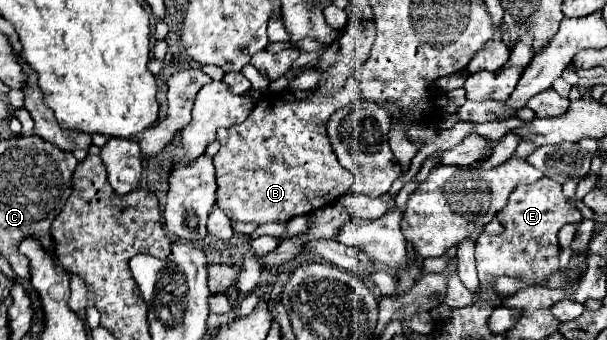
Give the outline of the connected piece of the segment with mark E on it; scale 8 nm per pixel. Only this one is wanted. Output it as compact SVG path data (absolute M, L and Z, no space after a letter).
M545 176L534 184L516 186L508 204L496 214L496 218L502 222L504 232L498 236L480 234L476 240L476 264L482 288L498 276L512 276L540 284L558 270L558 230L568 222L582 220L580 212L568 204L568 198L562 194L562 185Z

